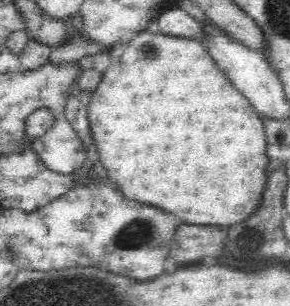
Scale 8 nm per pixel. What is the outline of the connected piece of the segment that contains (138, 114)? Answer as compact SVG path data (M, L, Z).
M140 32L135 33L131 40L120 41L116 44L113 49L110 49L111 64L105 70L102 80L99 85L93 90L91 100L88 105L88 119L90 119L90 126L92 129L92 134L94 137L95 145L97 146L99 152L99 160L101 164L104 164L104 168L110 174L112 180L116 180L120 184L120 188L124 190L124 196L130 198L130 200L136 200L140 204L152 204L152 206L158 206L160 210L168 212L168 214L174 214L178 224L186 222L186 224L208 224L208 226L234 226L234 224L242 224L242 222L247 221L248 218L252 216L260 208L260 202L264 196L264 189L266 188L267 182L267 170L270 160L266 155L266 135L264 130L264 125L261 116L254 110L254 107L248 102L248 99L232 84L228 74L221 70L216 63L215 58L212 58L210 51L208 51L207 46L204 43L198 42L197 40L188 40L187 38L180 38L172 36L171 34L164 34L162 32L158 33L148 33Z

